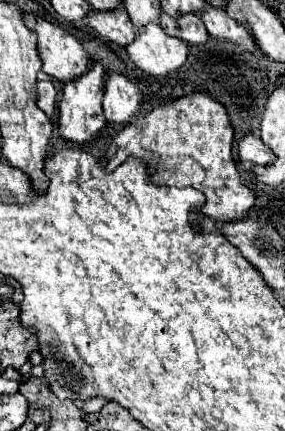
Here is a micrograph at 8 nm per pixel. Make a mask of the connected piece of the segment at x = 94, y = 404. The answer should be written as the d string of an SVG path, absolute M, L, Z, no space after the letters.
M102 397L88 399L88 401L80 401L80 399L76 399L76 401L74 401L74 405L76 405L78 409L82 409L84 413L94 413L94 411L98 411L104 403L106 403L106 399L102 399Z

